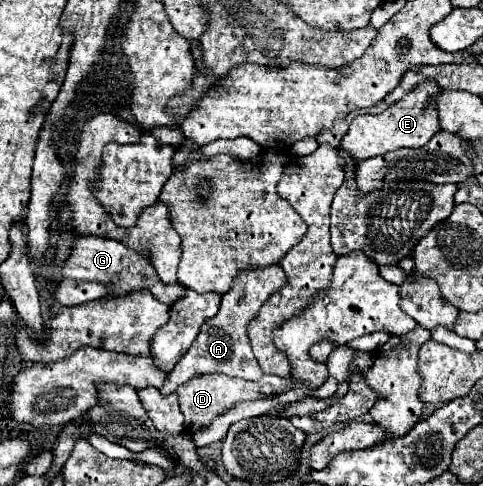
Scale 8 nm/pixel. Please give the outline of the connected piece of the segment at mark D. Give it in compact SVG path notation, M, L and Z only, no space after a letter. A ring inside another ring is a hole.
M213 373L213 375L195 377L187 385L181 385L177 389L177 395L179 395L181 411L185 415L185 425L187 425L185 431L189 435L195 435L201 429L207 429L215 421L215 417L219 417L225 411L229 411L231 407L235 407L235 403L253 401L253 399L267 399L271 395L293 391L293 389L301 389L305 393L311 393L313 391L303 381L287 381L287 379L281 379L281 377L275 377L275 375L263 375L259 381L245 381L245 379L237 379L237 377L227 377L227 375L221 375L221 373Z

